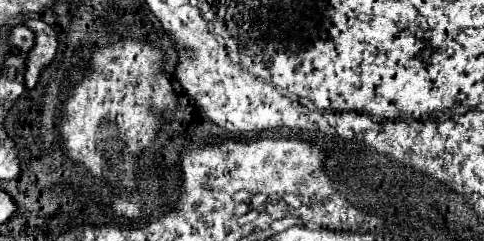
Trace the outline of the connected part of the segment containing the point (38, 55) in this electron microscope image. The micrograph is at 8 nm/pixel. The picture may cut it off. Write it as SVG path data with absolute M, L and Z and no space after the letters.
M26 18L24 26L28 26L36 34L34 46L32 50L28 50L28 56L26 56L26 74L24 74L26 88L34 88L34 84L38 82L40 70L54 58L58 40L56 40L56 32L42 20Z

